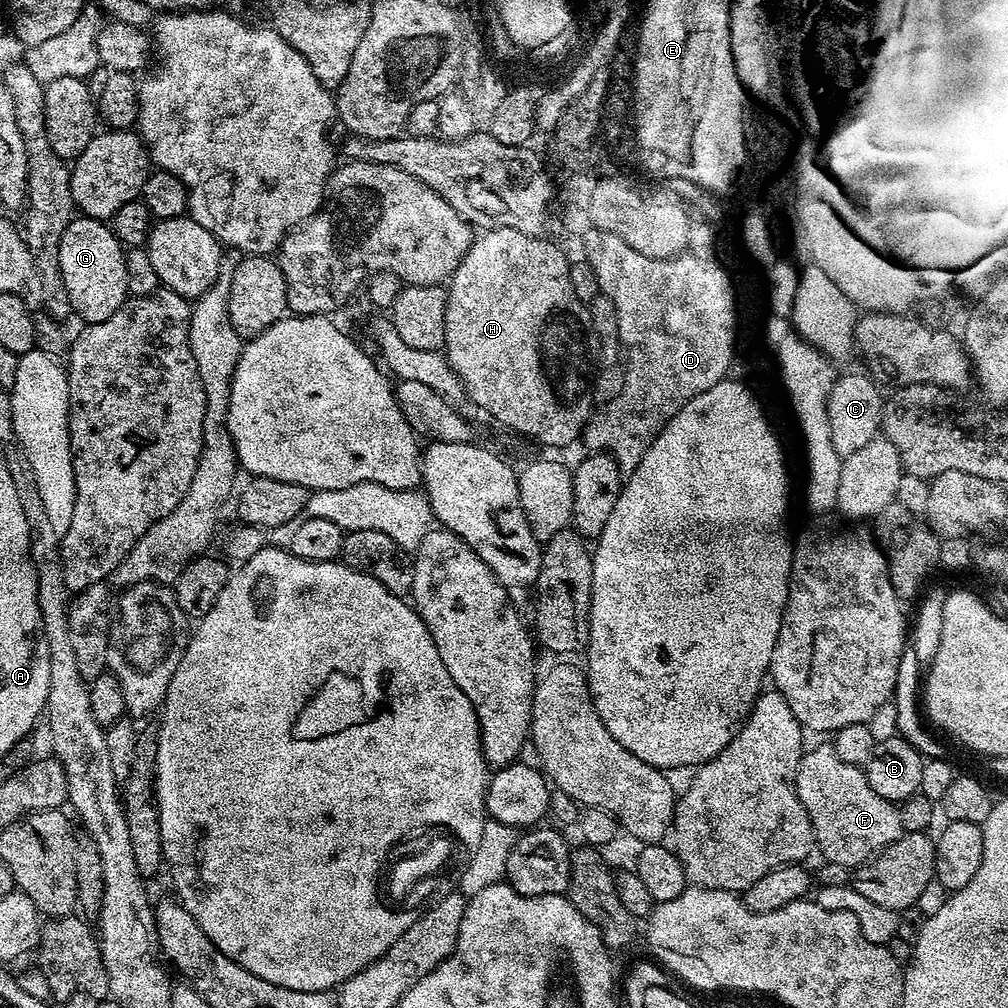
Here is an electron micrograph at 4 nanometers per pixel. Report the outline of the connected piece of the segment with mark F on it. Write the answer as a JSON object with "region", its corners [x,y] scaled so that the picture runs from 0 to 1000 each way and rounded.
{"region":[[[817,736],[811,742],[803,741],[799,745],[798,751],[794,754],[794,762],[790,765],[790,787],[806,816],[809,840],[817,848],[816,852],[820,855],[833,856],[842,863],[848,862],[861,856],[865,850],[877,845],[898,828],[892,801],[886,795],[867,788],[867,784],[863,784],[863,776],[857,771],[857,763],[835,756],[831,748],[827,748],[824,737]]]}

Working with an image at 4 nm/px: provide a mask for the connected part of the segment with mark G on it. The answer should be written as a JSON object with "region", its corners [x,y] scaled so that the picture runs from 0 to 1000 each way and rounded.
{"region":[[[80,213],[67,219],[60,241],[60,271],[71,310],[79,313],[84,322],[105,319],[122,304],[127,294],[124,253],[124,247],[102,217]]]}

